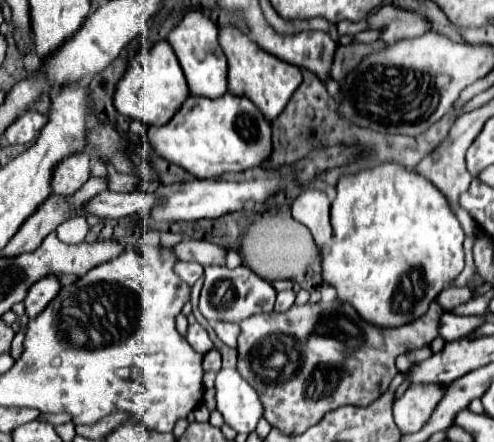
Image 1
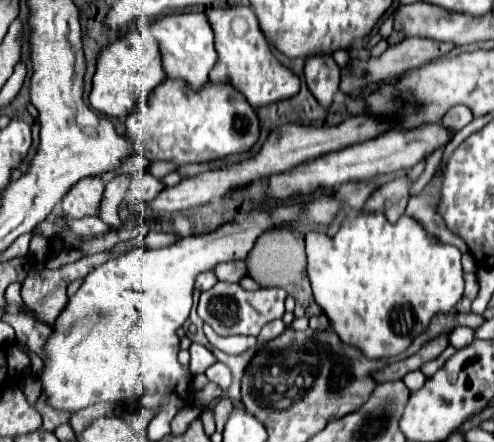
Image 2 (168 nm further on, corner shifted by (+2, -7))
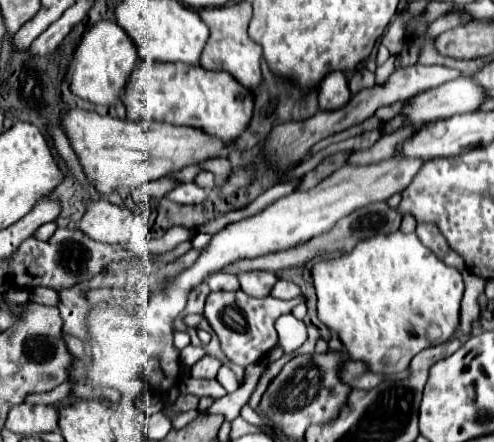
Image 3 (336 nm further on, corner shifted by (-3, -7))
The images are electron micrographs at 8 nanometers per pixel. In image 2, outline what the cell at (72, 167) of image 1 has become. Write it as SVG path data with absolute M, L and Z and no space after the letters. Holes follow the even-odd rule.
M101 178L81 180L81 184L73 186L73 190L69 190L65 200L61 202L61 208L71 218L99 216L103 192L105 192L105 184Z

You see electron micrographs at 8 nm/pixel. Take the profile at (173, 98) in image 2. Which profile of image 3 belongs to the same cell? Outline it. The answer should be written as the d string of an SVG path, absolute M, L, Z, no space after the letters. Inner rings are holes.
M142 60L130 78L122 102L128 120L158 120L174 126L202 128L224 144L234 142L244 134L252 120L254 98L248 88L242 88L228 72L210 72L190 68L186 64L156 64Z

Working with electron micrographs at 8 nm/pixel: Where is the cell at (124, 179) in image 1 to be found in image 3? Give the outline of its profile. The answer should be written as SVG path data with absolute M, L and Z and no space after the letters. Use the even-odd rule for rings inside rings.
M178 184L174 190L170 190L166 194L166 198L170 198L172 202L178 202L178 204L200 204L206 200L206 196L208 196L208 192L198 188L196 184Z

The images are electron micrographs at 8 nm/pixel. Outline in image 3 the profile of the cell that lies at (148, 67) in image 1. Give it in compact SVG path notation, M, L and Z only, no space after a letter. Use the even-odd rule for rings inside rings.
M108 20L98 22L84 34L74 52L70 70L70 88L76 96L92 104L102 104L108 108L116 106L122 94L126 92L132 70L138 68L138 62L140 62L138 48L134 48L134 42L128 38L128 34L116 22Z

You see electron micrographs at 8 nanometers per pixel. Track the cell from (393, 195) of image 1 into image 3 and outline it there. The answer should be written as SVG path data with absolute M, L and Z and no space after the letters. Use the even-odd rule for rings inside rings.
M398 230L394 234L376 234L370 240L358 242L354 250L344 256L318 258L312 266L312 278L318 294L318 318L336 330L350 358L366 362L374 372L404 372L418 352L438 346L456 334L464 292L462 274L432 254L432 250L418 240L416 232L406 234Z

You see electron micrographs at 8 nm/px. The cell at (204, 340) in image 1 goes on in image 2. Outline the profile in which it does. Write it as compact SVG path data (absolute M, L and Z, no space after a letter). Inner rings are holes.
M193 342L191 348L189 348L189 352L191 352L191 364L189 364L189 368L191 368L193 374L203 374L213 362L217 362L217 358L205 346L201 346L201 344Z

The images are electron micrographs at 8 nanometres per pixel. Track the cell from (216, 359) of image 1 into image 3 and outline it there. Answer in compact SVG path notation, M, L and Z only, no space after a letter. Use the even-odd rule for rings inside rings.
M222 366L220 370L218 370L218 376L216 376L216 380L226 388L226 392L236 392L238 388L240 388L240 382L238 382L238 378L236 378L236 374L228 368L228 366Z

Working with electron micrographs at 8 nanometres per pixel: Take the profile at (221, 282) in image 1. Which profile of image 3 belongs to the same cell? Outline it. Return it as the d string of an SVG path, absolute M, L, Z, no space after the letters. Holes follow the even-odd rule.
M242 290L240 292L210 292L210 296L206 298L204 316L210 322L212 330L216 332L220 340L220 348L228 356L228 360L238 366L248 366L260 360L262 356L266 356L268 348L276 344L278 340L278 334L274 328L276 318L282 314L288 314L300 302L302 298L292 298L292 300L278 300L272 296L252 298L252 296L246 296Z

